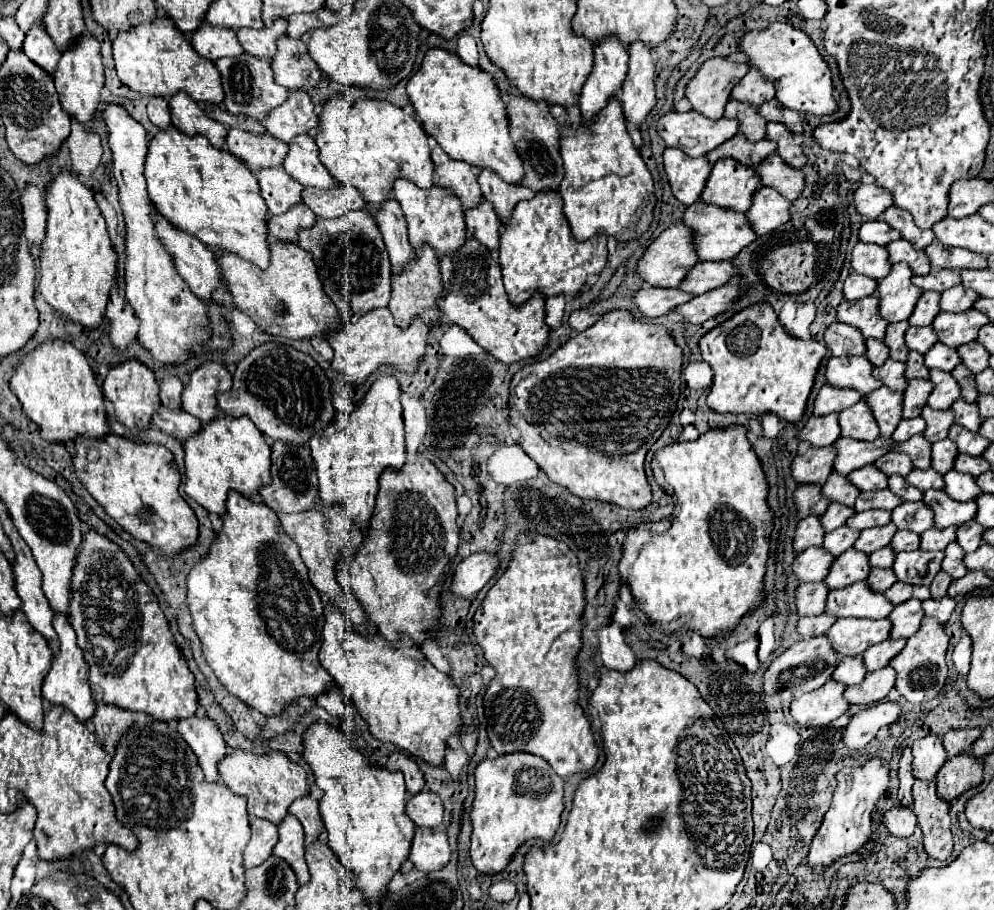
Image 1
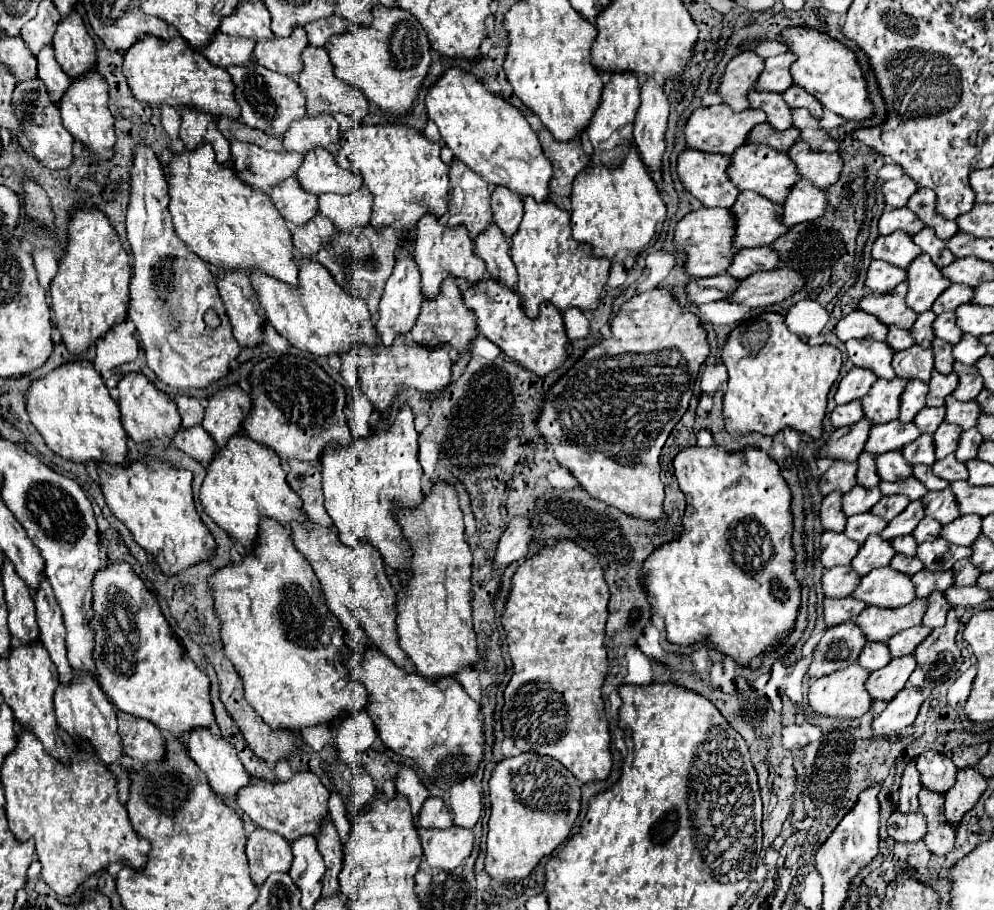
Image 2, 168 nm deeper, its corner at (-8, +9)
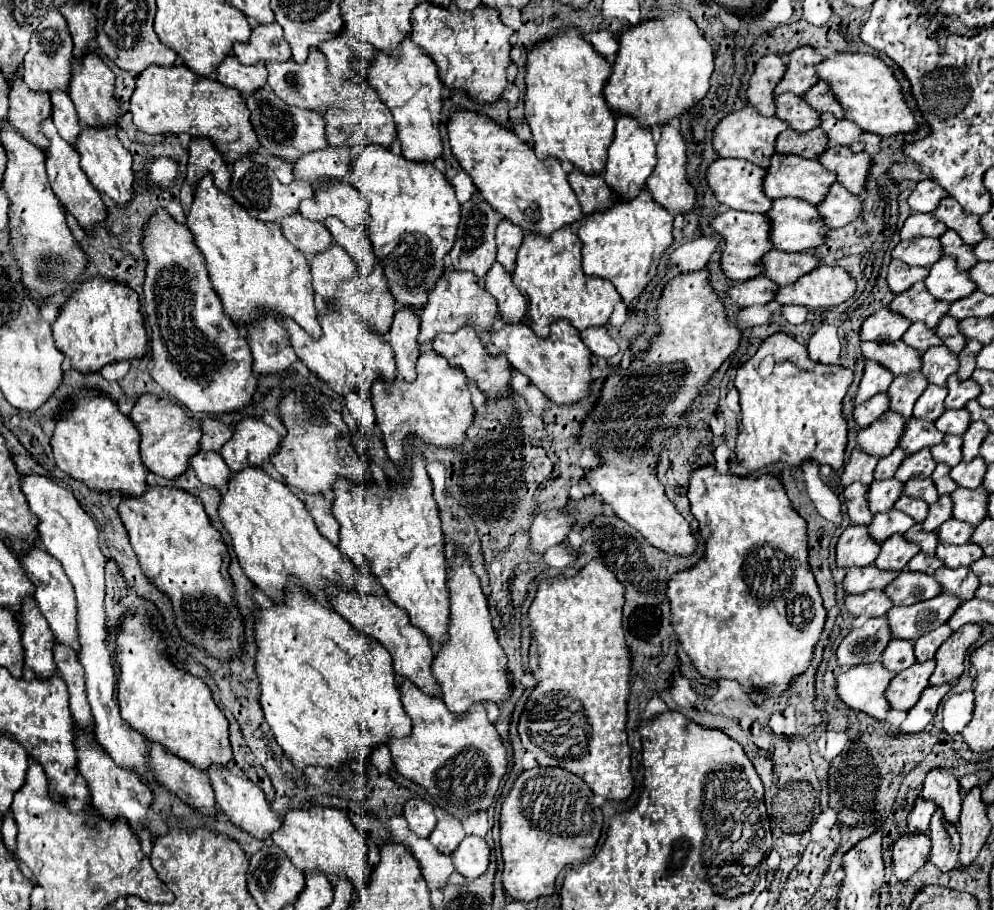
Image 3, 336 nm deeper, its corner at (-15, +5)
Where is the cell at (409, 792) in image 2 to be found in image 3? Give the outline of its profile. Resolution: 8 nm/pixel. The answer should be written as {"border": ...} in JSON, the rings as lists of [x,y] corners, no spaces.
{"border":[[[414,796],[406,802],[404,806],[404,816],[410,824],[410,830],[414,834],[418,834],[420,838],[428,838],[430,832],[436,826],[436,816],[434,816],[434,808],[430,802]]]}

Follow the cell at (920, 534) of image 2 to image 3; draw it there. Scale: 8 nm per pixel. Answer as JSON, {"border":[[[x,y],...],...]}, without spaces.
{"border":[[[950,518],[948,522],[944,522],[940,526],[940,530],[936,530],[936,534],[942,544],[966,544],[972,536],[972,530],[974,530],[974,526]]]}

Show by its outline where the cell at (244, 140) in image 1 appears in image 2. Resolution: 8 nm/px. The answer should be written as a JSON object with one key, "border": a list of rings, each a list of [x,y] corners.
{"border":[[[233,142],[231,162],[233,162],[233,172],[237,174],[239,180],[267,194],[273,186],[297,174],[299,166],[303,164],[303,156],[289,152],[273,154],[253,144]]]}

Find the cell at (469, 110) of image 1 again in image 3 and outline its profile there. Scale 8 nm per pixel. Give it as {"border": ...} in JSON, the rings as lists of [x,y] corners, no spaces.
{"border":[[[472,110],[452,112],[446,130],[454,158],[468,172],[482,198],[504,218],[522,226],[524,234],[550,236],[554,230],[582,218],[580,204],[560,160],[538,160],[532,144],[520,140],[514,130]]]}

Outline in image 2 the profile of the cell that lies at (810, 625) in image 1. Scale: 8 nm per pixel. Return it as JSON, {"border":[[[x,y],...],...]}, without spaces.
{"border":[[[847,596],[847,598],[825,598],[823,614],[825,614],[825,622],[829,626],[835,626],[835,624],[841,624],[841,622],[857,618],[865,608],[867,608],[867,602],[859,602],[853,596]]]}

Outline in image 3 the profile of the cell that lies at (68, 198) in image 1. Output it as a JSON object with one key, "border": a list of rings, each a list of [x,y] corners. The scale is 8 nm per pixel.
{"border":[[[94,276],[72,292],[52,324],[52,336],[56,348],[70,356],[72,368],[80,372],[98,372],[116,360],[142,358],[148,342],[138,294],[130,286],[106,276]]]}

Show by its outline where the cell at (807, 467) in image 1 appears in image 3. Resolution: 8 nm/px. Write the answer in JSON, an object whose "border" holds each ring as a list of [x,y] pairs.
{"border":[[[884,412],[876,422],[856,432],[856,446],[860,450],[866,450],[866,454],[884,458],[896,448],[898,438],[904,430],[904,424],[906,420],[900,414]]]}

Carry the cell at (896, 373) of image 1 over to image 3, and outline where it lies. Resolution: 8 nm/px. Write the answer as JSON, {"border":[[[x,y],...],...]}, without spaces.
{"border":[[[932,346],[922,354],[922,374],[930,384],[944,386],[946,378],[958,370],[958,356],[944,346]]]}

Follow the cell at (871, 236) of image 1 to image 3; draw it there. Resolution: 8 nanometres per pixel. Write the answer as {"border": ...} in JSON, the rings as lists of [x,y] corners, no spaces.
{"border":[[[910,214],[900,230],[900,238],[908,240],[914,236],[930,236],[940,238],[946,232],[946,226],[938,222],[932,214]]]}

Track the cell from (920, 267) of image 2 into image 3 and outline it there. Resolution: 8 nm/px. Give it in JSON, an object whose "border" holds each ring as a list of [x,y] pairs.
{"border":[[[942,256],[938,262],[934,262],[924,284],[926,290],[942,302],[960,300],[976,290],[974,282],[968,278],[968,272],[960,272],[956,268],[956,260],[948,256]]]}

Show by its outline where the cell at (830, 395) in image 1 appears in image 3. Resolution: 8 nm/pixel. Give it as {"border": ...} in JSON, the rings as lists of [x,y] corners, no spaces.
{"border":[[[868,360],[866,366],[864,366],[864,376],[862,376],[860,384],[858,384],[858,392],[852,398],[852,404],[860,404],[860,402],[872,398],[878,392],[886,392],[890,382],[892,382],[892,378],[894,376],[884,366]]]}

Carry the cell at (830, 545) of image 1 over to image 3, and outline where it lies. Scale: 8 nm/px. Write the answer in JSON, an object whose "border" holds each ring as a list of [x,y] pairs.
{"border":[[[888,510],[888,512],[882,512],[882,514],[876,514],[872,524],[868,524],[868,534],[872,536],[874,542],[884,542],[886,538],[890,538],[892,534],[904,534],[906,530],[910,530],[916,522],[906,516],[906,514],[900,514],[898,510]]]}

